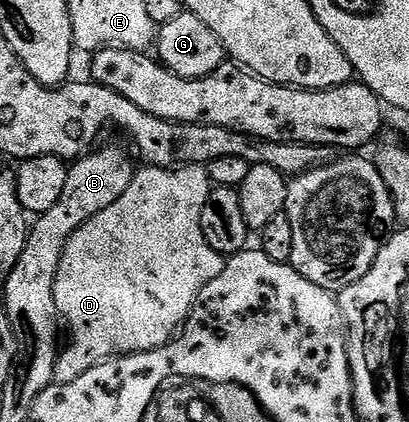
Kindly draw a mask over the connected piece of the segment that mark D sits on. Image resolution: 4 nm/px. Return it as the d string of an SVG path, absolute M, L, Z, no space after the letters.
M182 164L175 168L154 168L152 166L141 166L134 171L131 178L131 186L127 186L126 192L111 202L107 210L99 210L95 218L91 218L79 230L71 234L67 246L63 250L63 258L59 262L57 281L55 282L55 302L57 309L61 311L64 323L67 325L67 332L73 335L73 344L64 345L63 351L58 355L55 366L54 381L59 384L75 382L87 370L91 370L96 364L104 360L112 360L114 356L129 356L133 352L150 352L156 348L170 343L178 335L179 329L189 318L189 312L193 309L193 303L199 298L203 286L212 282L223 274L226 257L221 253L211 250L211 242L203 238L203 205L207 203L207 194L211 187L209 169L204 164Z

